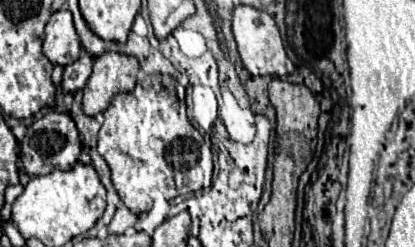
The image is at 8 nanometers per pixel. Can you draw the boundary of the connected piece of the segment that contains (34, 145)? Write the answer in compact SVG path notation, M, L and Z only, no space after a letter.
M48 112L46 116L34 120L28 130L24 140L20 142L22 146L22 166L26 168L26 172L30 176L40 176L40 174L48 174L54 168L62 168L68 170L80 156L80 134L76 130L76 124L72 122L70 114L60 114L60 112Z

